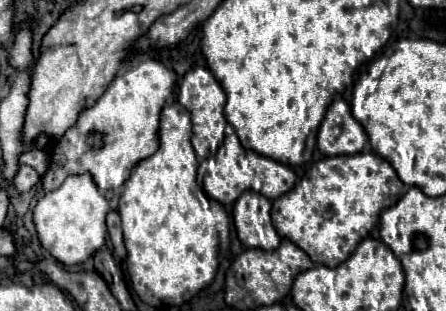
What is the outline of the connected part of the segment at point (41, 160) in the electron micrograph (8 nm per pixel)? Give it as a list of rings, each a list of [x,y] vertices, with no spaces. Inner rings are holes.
[[[28,150],[26,154],[22,154],[20,162],[22,162],[22,164],[28,164],[28,166],[34,166],[34,170],[38,170],[40,176],[42,176],[42,174],[46,172],[46,168],[48,168],[48,156],[46,156],[46,152],[42,152],[42,150]]]

